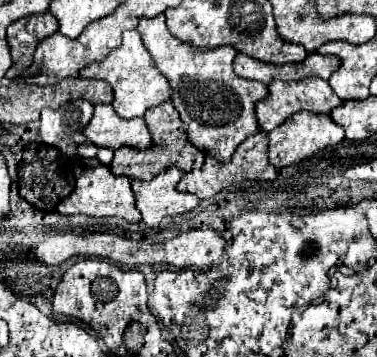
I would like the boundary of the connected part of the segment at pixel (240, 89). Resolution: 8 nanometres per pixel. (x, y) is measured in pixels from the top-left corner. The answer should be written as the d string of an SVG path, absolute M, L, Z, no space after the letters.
M142 18L138 24L138 34L142 36L144 46L152 54L158 70L162 70L174 90L172 104L180 112L184 128L192 142L220 164L228 162L234 150L252 134L260 132L256 122L256 102L268 96L268 86L256 80L240 78L232 64L236 58L236 50L232 46L224 46L220 50L210 50L208 54L192 54L184 42L176 42L172 34L168 34L166 18Z

